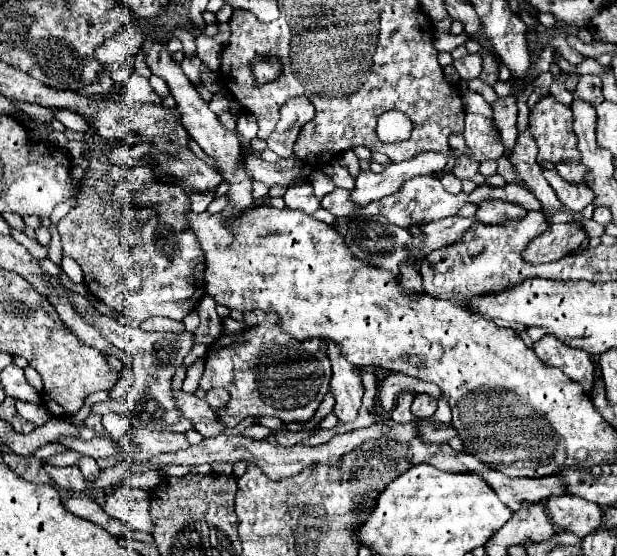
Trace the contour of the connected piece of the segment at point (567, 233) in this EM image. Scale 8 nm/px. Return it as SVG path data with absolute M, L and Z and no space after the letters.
M549 224L541 236L529 242L529 246L523 250L523 258L533 264L555 262L577 250L585 238L587 232L579 224Z

